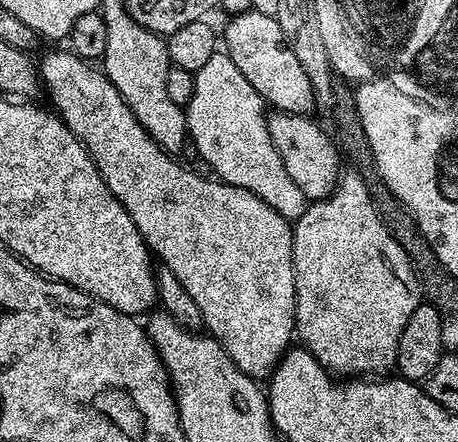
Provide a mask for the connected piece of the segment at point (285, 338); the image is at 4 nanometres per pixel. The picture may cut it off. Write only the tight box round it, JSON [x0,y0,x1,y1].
[39,51,297,379]

